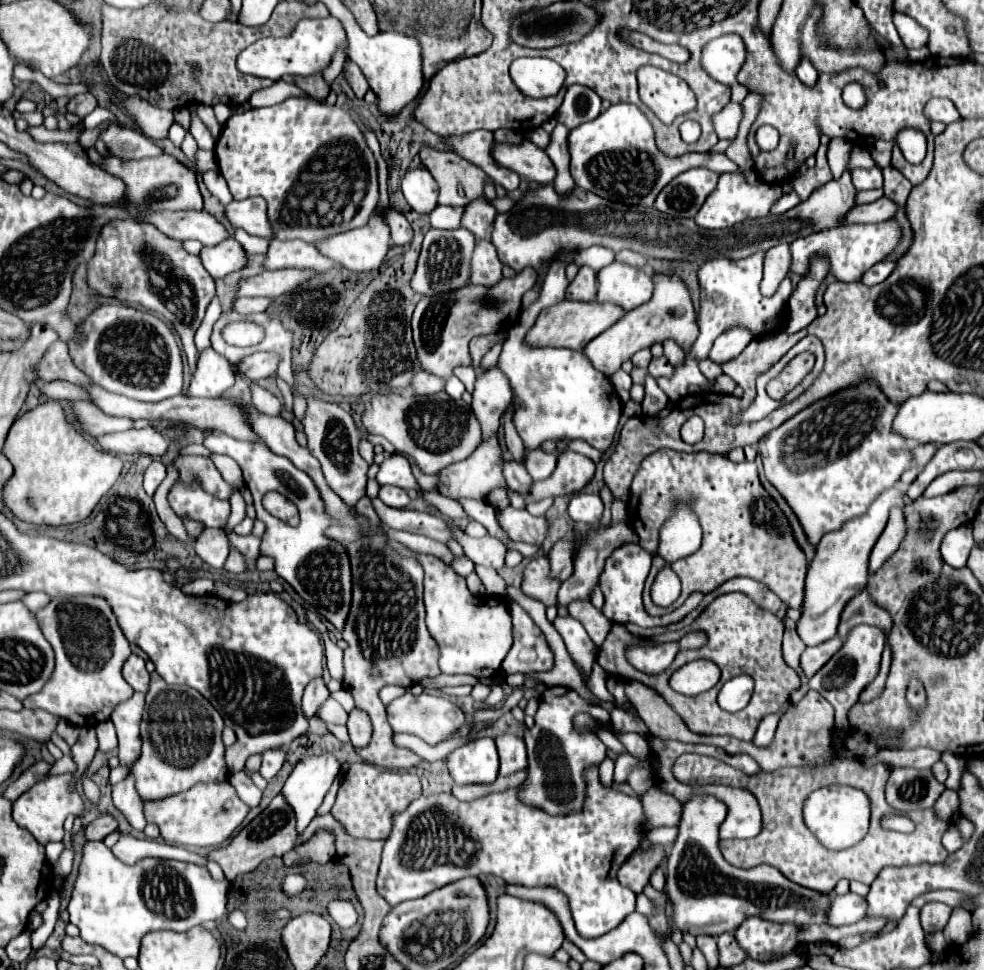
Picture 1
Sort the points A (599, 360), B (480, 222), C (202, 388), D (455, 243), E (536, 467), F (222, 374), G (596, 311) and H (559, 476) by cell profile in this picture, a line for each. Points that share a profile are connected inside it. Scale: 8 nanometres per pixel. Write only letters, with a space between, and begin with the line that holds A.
A
B
C F
D
E
G
H

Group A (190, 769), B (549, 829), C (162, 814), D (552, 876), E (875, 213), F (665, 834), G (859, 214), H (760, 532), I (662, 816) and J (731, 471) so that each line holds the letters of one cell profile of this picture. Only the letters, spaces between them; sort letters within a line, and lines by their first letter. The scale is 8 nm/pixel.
A
B D
C
E G
F
H J
I

